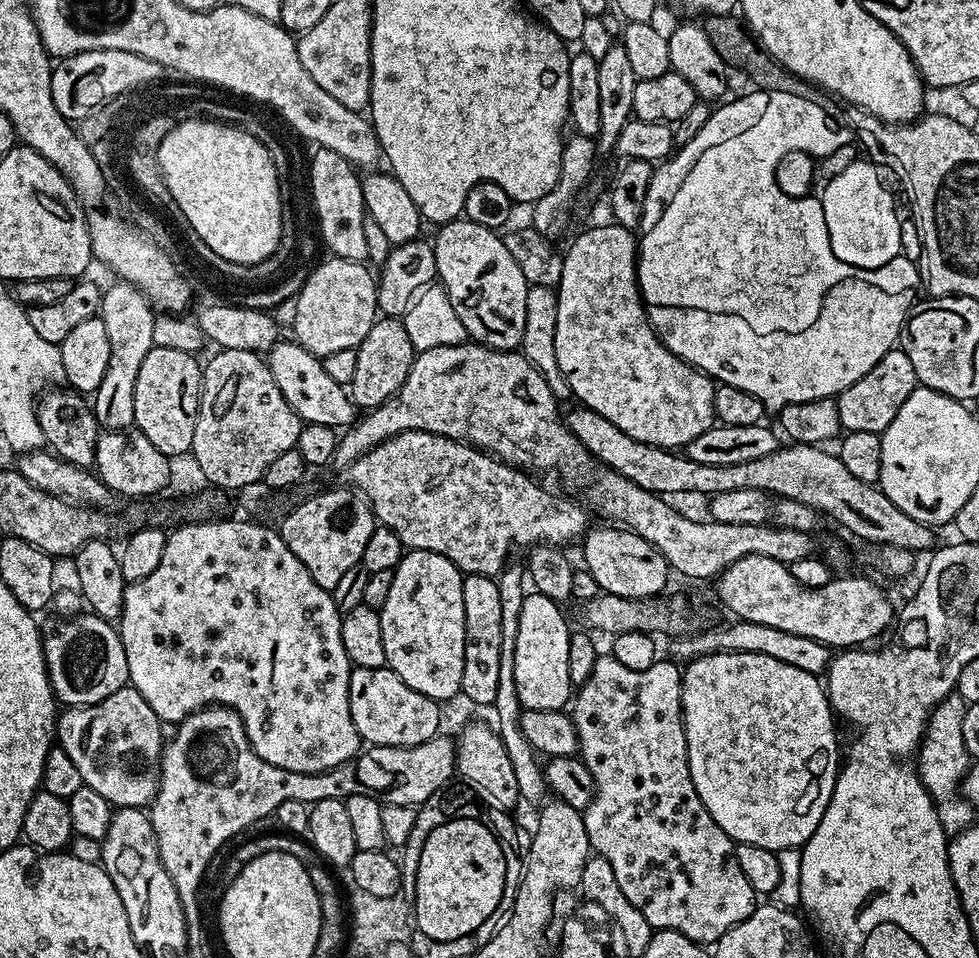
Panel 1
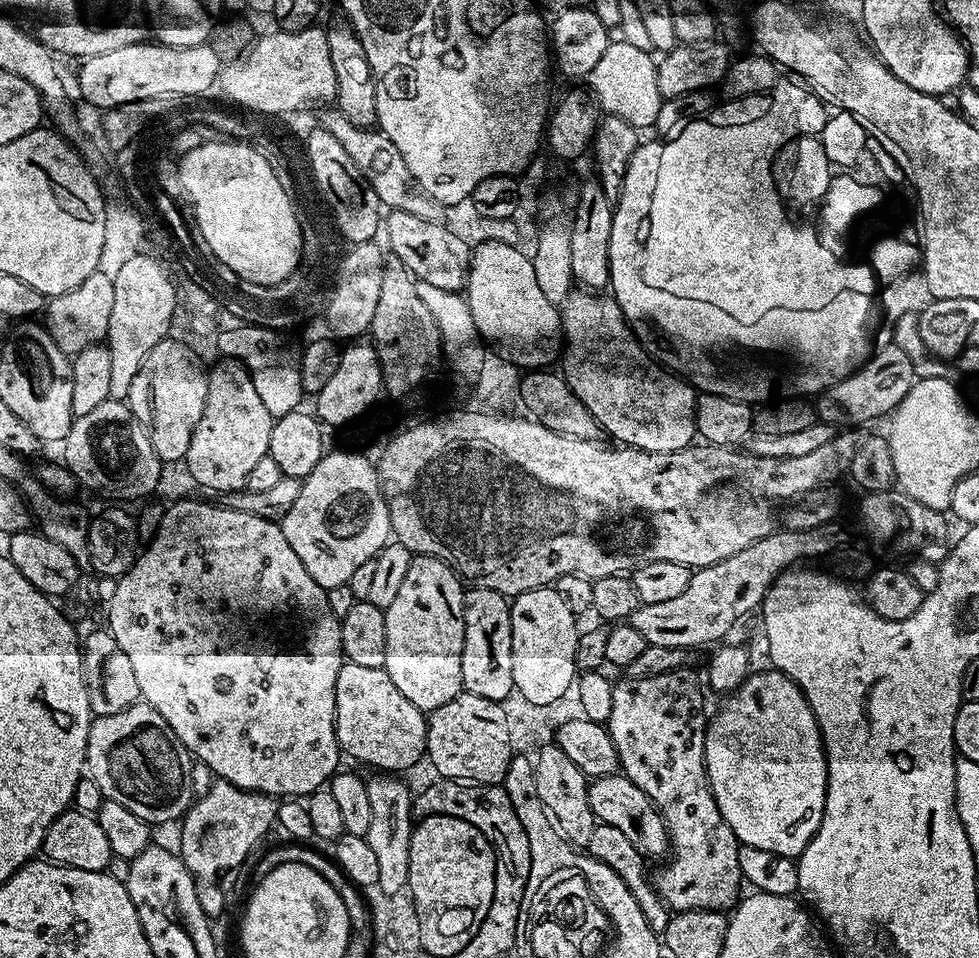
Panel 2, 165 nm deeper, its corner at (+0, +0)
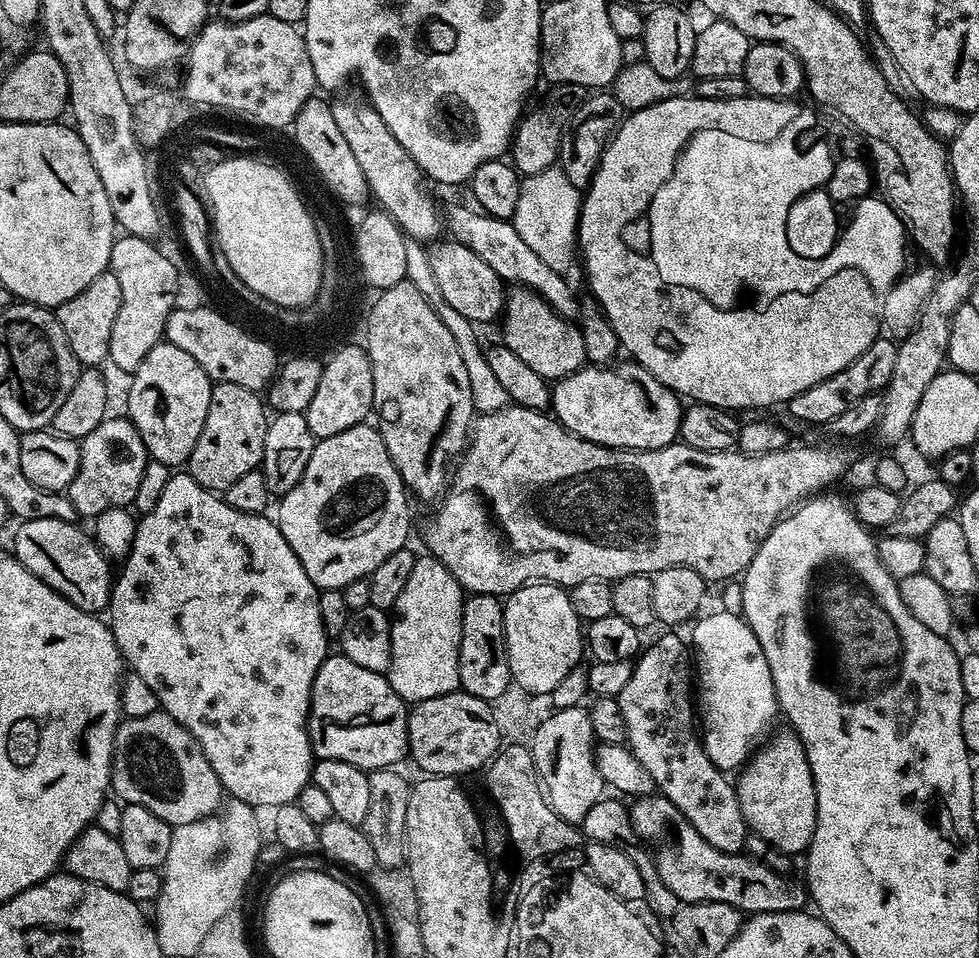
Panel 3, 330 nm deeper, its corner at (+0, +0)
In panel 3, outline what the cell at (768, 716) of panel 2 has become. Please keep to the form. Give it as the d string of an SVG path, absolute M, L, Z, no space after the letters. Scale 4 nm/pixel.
M791 730L785 732L773 731L764 743L752 753L747 764L739 769L734 784L736 797L742 806L744 820L749 829L755 835L766 838L778 850L789 854L807 853L808 843L812 841L812 835L816 829L816 791L814 790L814 778L810 770L810 762L806 758L806 750L799 736Z

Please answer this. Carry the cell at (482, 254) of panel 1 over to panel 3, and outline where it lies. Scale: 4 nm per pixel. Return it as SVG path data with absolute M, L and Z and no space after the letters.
M513 287L504 302L503 324L502 343L514 350L514 354L518 354L518 358L522 358L522 362L526 362L530 370L542 374L545 380L555 382L585 367L586 359L579 327L557 314L538 293L528 288Z

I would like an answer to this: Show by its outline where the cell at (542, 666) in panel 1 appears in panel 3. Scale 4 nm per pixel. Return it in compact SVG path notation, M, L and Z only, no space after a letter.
M533 582L511 593L503 606L509 677L517 688L551 694L582 660L582 621L576 615L571 595L559 584Z

